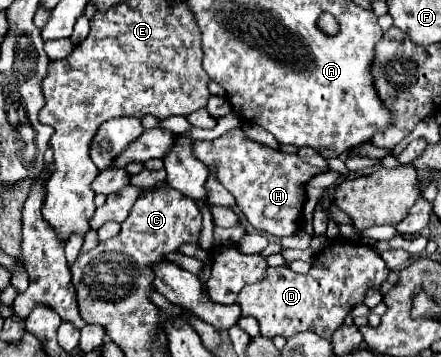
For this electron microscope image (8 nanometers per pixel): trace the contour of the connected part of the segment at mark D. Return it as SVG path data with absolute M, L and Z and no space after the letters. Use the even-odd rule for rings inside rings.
M334 241L318 253L308 275L298 275L284 267L270 267L266 279L244 287L236 303L242 307L242 315L258 319L262 335L268 339L276 335L288 339L302 331L314 331L330 339L350 309L364 301L368 289L380 289L388 273L390 269L374 249L348 241Z

